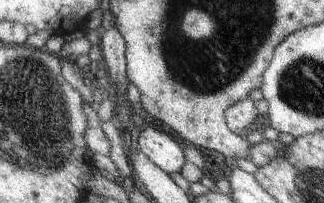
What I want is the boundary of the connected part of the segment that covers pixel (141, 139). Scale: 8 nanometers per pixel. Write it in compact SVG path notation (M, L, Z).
M148 127L136 135L136 147L140 147L156 165L160 165L170 175L182 173L184 165L188 163L182 145L174 137L154 127Z

